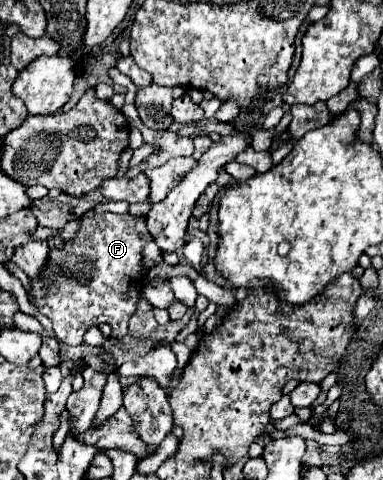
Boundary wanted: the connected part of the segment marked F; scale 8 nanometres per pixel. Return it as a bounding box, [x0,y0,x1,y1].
[33,210,153,345]

